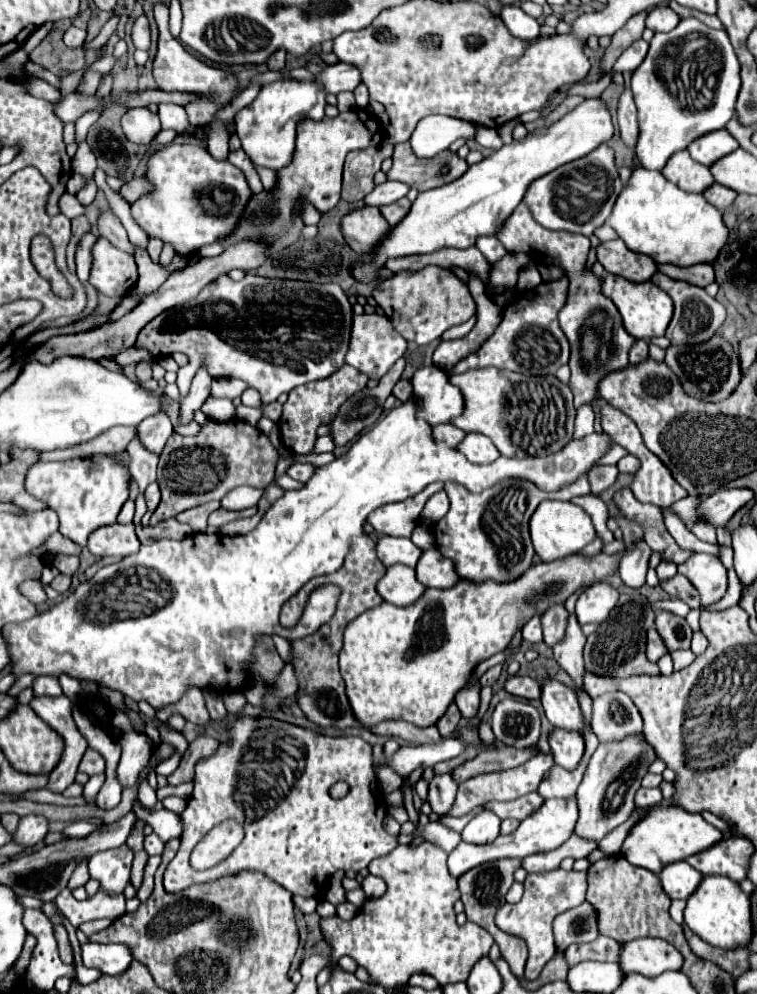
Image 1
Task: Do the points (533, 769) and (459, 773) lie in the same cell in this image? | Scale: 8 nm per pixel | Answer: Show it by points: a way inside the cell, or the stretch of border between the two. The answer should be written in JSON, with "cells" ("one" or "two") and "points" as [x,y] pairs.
{"cells":"two","points":[[458,784],[477,775],[519,767],[519,765],[526,763],[540,752]]}

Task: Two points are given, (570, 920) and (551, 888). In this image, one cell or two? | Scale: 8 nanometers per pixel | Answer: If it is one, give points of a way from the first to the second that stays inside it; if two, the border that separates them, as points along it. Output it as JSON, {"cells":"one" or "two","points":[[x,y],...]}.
{"cells":"two","points":[[558,952],[555,945],[552,922],[561,913],[573,909],[573,907],[577,908],[586,900]]}

